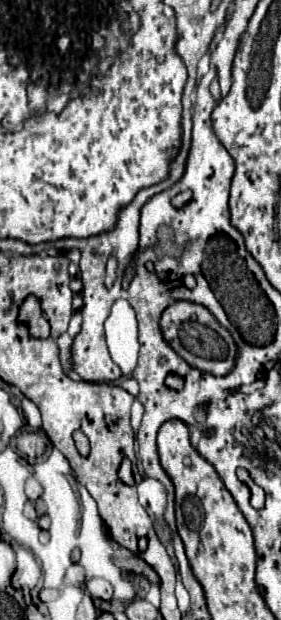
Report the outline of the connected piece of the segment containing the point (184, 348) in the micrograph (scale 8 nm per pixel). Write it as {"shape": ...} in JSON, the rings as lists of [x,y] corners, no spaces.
{"shape":[[[184,300],[174,302],[172,306],[168,306],[164,310],[160,326],[162,326],[162,334],[164,334],[166,342],[192,368],[198,368],[198,370],[214,374],[214,376],[226,376],[232,372],[236,356],[238,356],[238,346],[236,346],[232,334],[216,322],[216,318],[210,314],[208,308],[194,304],[194,302],[184,302]]]}

